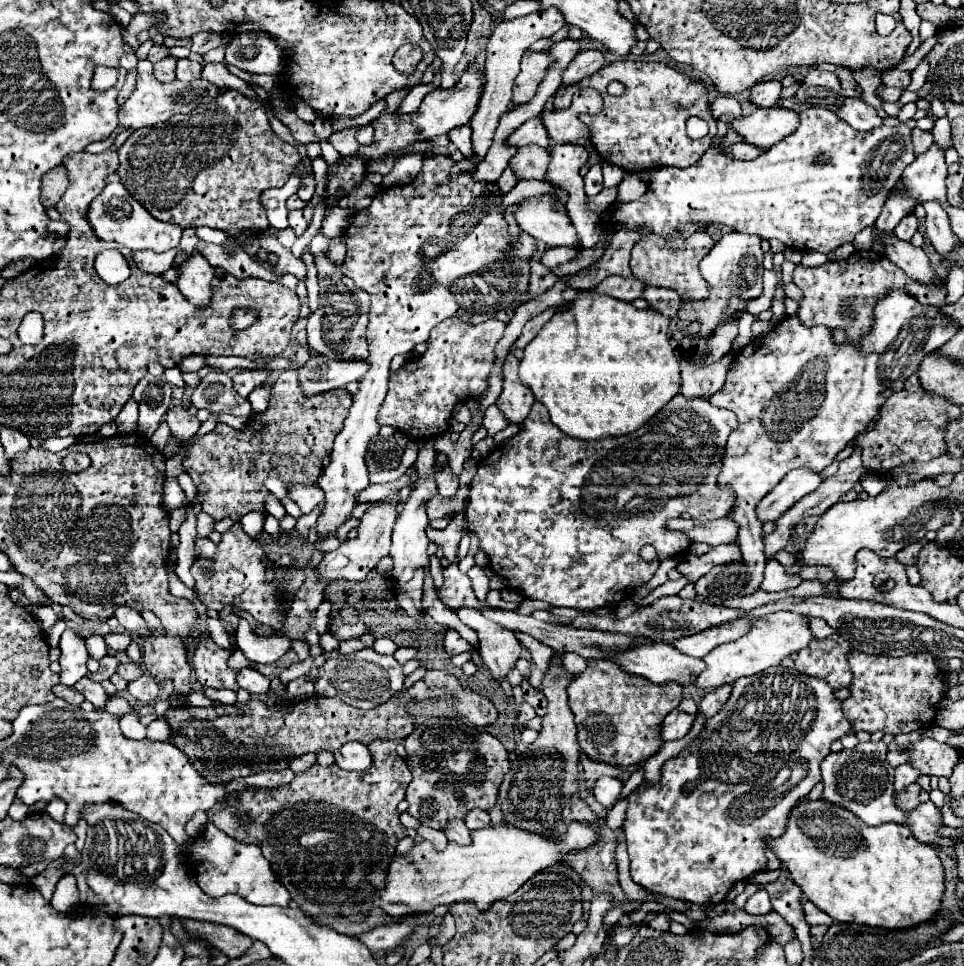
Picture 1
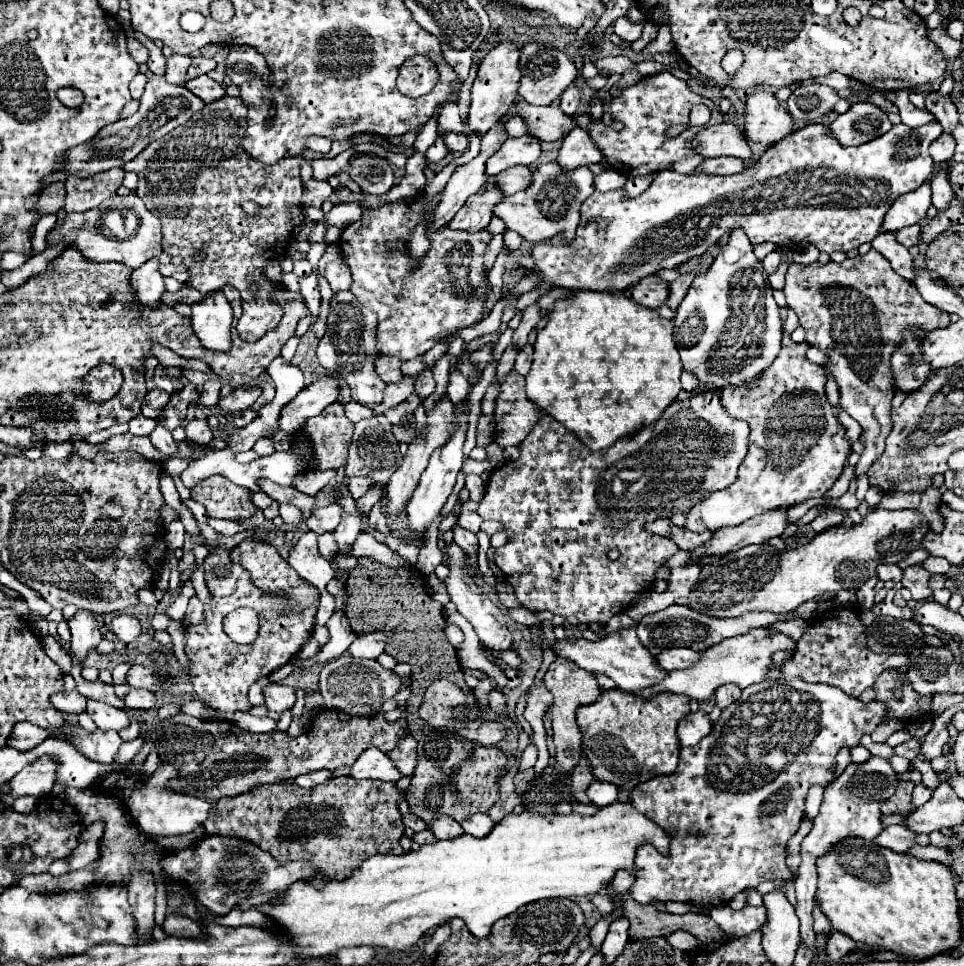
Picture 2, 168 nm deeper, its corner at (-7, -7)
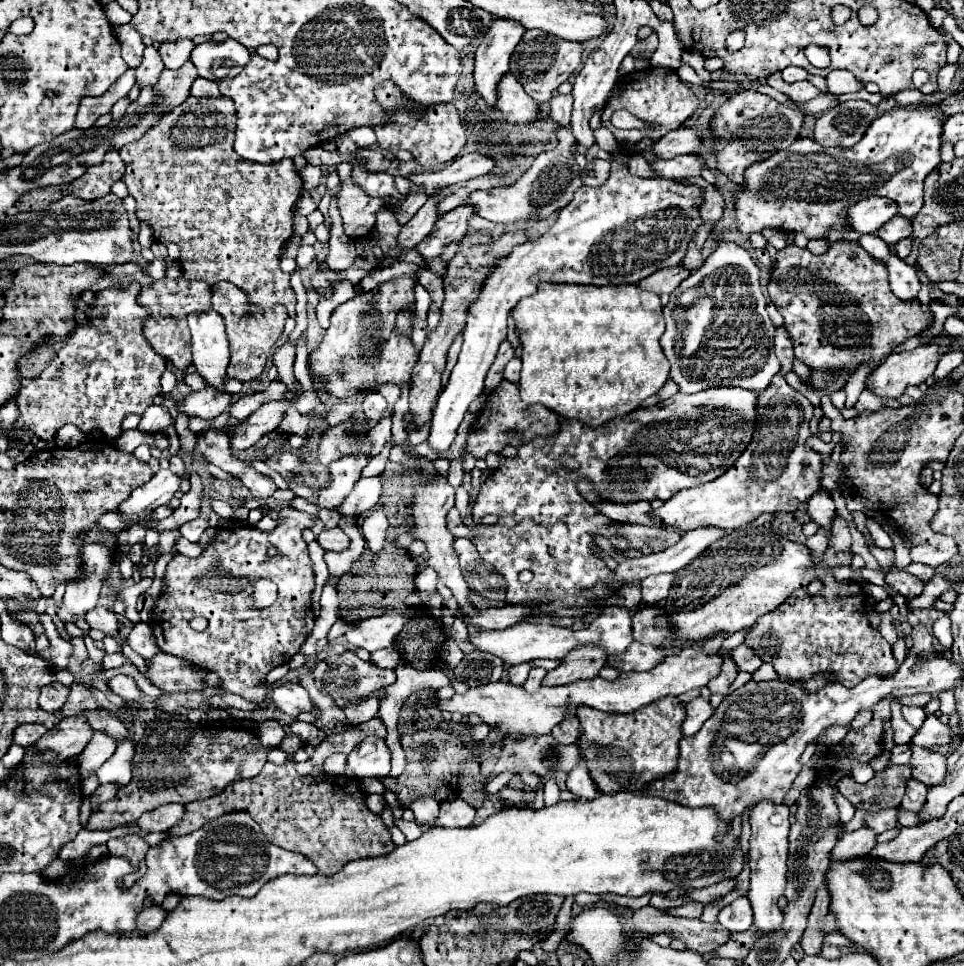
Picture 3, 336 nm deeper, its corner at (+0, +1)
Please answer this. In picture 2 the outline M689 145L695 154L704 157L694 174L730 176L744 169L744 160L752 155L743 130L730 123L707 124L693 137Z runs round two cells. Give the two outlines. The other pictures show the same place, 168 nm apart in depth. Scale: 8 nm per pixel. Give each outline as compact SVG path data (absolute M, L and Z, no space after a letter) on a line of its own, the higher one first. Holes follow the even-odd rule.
M732 122L707 124L698 130L689 145L704 159L734 157L745 160L752 155L743 130Z
M716 157L700 163L694 174L730 176L740 173L744 169L744 160L734 157Z

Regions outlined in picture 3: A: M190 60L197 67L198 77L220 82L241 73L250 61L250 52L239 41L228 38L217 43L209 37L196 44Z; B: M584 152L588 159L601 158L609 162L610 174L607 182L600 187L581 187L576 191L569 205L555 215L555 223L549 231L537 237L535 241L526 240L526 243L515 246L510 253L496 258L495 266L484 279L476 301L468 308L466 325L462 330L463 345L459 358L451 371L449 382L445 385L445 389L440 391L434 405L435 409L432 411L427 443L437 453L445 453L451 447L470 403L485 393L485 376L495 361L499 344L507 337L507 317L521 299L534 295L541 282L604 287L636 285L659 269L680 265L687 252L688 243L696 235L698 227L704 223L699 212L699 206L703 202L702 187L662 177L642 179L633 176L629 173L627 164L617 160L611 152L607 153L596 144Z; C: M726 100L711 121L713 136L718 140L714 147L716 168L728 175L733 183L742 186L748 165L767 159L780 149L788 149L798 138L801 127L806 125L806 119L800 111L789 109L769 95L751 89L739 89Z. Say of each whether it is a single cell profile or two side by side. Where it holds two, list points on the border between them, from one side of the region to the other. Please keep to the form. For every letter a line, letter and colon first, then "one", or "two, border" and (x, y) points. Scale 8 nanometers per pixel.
A: one
B: one
C: one

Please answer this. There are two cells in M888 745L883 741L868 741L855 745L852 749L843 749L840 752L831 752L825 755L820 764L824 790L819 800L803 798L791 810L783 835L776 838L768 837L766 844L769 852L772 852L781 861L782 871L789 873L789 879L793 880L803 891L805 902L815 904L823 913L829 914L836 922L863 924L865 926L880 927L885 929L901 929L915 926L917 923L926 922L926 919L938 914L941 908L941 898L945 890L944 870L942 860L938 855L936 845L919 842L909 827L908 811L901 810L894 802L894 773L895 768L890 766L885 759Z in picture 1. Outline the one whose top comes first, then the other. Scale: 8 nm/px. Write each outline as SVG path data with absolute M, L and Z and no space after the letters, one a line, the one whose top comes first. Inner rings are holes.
M868 741L858 743L852 749L825 755L820 764L824 783L823 799L844 806L869 826L877 826L884 822L909 825L908 811L901 810L894 802L895 768L885 759L887 747L883 741Z
M823 797L819 800L809 800L803 798L791 810L786 823L786 830L783 835L776 838L768 837L766 844L769 852L772 852L781 861L782 871L789 873L789 879L793 880L803 891L805 902L815 904L823 913L829 914L836 922L863 924L865 926L880 927L885 929L901 929L915 926L917 923L926 922L926 919L934 914L938 914L941 908L941 898L945 890L944 870L942 860L938 855L939 850L936 845L919 842L911 832L909 825L897 824L896 822L884 822L877 826L865 824L856 814L847 810L840 804L833 804Z

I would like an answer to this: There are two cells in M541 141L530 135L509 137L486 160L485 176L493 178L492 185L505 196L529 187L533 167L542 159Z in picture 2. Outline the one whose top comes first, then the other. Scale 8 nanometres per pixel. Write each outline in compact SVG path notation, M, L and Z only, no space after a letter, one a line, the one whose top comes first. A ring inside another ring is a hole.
M530 135L509 137L489 159L486 160L485 176L492 178L517 165L534 167L542 159L541 141Z
M517 165L498 173L492 180L492 185L505 196L514 195L529 187L533 177L533 167Z

